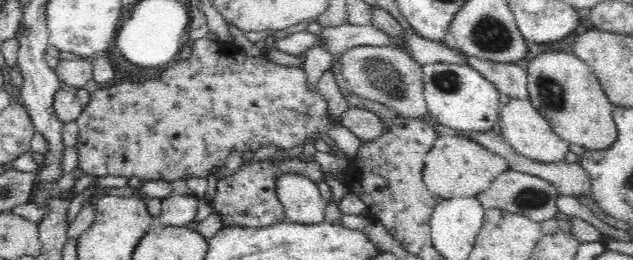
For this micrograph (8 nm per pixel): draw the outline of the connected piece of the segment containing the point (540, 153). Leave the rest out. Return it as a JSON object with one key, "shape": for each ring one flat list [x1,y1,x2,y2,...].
{"shape":[[510,99,500,108,499,134,512,145,514,151,524,157,539,163,555,163,564,161,566,152,569,151,569,143,562,141,554,132,550,123,534,108,529,99]]}

